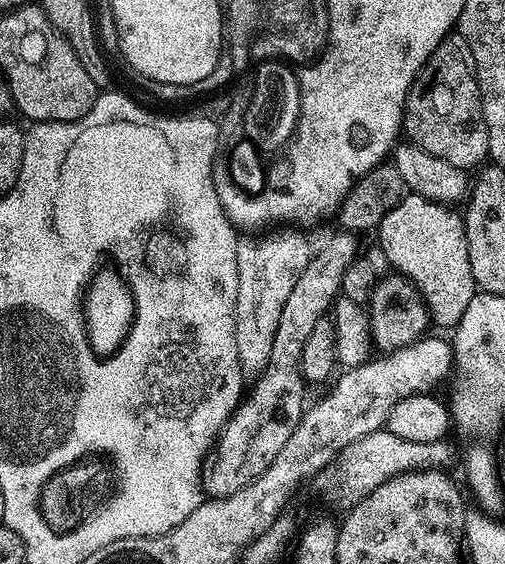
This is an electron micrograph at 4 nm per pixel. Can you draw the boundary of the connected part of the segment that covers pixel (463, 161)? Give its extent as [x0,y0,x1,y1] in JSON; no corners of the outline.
[402,33,489,169]

